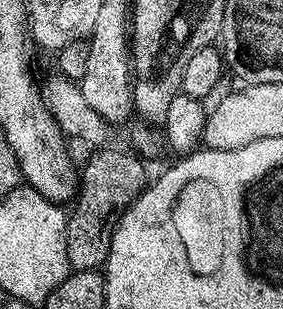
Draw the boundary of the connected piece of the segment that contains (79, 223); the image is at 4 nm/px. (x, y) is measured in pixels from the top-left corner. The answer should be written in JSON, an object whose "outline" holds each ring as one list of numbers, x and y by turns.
{"outline":[[98,149,94,156,83,166,80,171,80,186,73,200,74,212,71,210,66,225,66,240,68,241,68,259,70,266,75,271,92,271,101,268,106,262,110,246,112,245,112,233,120,221,120,217,138,199,139,193,145,191,148,186,146,179,146,167,134,155,126,151,110,151,111,149]]}

